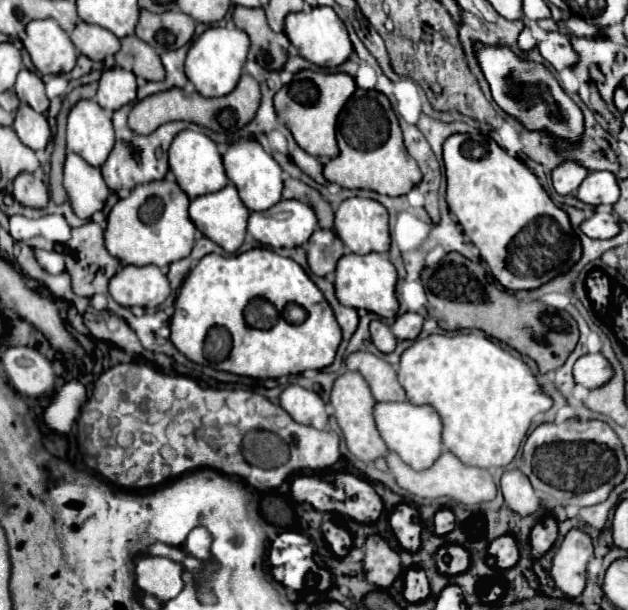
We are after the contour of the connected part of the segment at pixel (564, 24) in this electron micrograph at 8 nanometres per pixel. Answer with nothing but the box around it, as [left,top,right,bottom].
[557,17,607,37]

